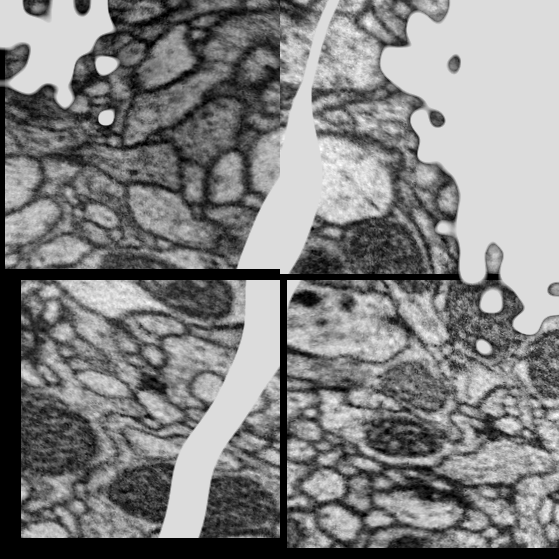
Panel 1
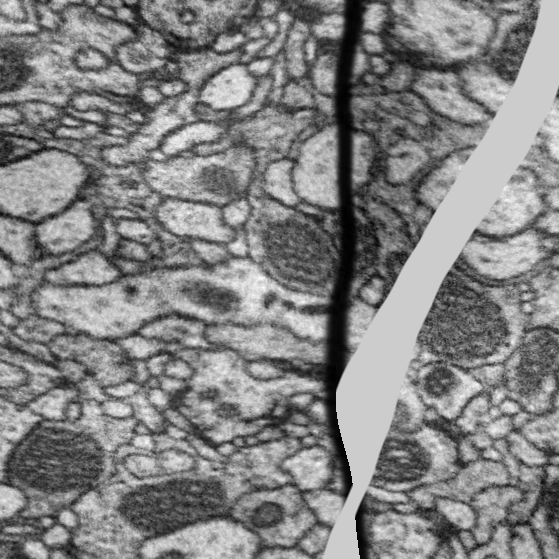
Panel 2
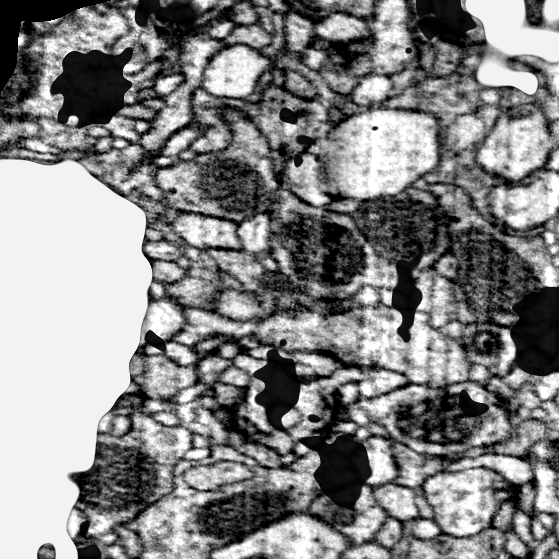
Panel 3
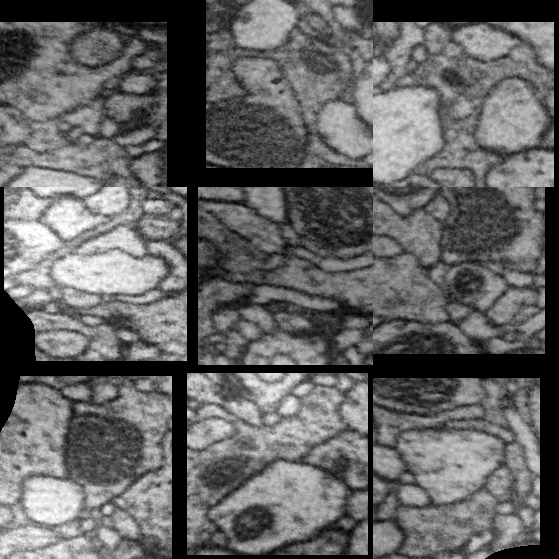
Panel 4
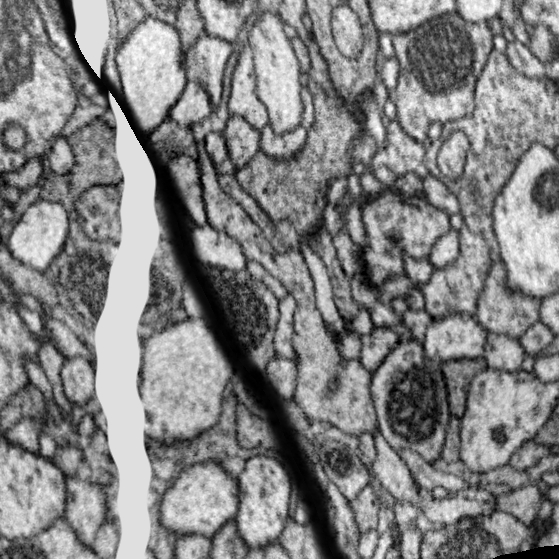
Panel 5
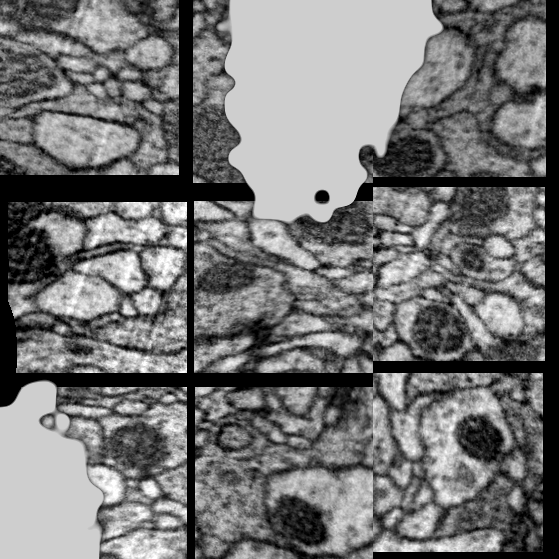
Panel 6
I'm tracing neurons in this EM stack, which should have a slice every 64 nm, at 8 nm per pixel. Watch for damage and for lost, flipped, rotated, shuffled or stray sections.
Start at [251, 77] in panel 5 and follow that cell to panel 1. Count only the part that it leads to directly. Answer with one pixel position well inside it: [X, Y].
[64, 251]

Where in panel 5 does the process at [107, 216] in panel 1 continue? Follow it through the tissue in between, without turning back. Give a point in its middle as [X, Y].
[216, 146]

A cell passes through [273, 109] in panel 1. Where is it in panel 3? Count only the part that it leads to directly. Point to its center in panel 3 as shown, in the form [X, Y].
[302, 87]

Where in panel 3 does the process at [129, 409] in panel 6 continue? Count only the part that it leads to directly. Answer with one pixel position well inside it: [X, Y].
[122, 424]

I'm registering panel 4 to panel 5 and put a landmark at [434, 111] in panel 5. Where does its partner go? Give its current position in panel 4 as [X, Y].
[151, 430]

